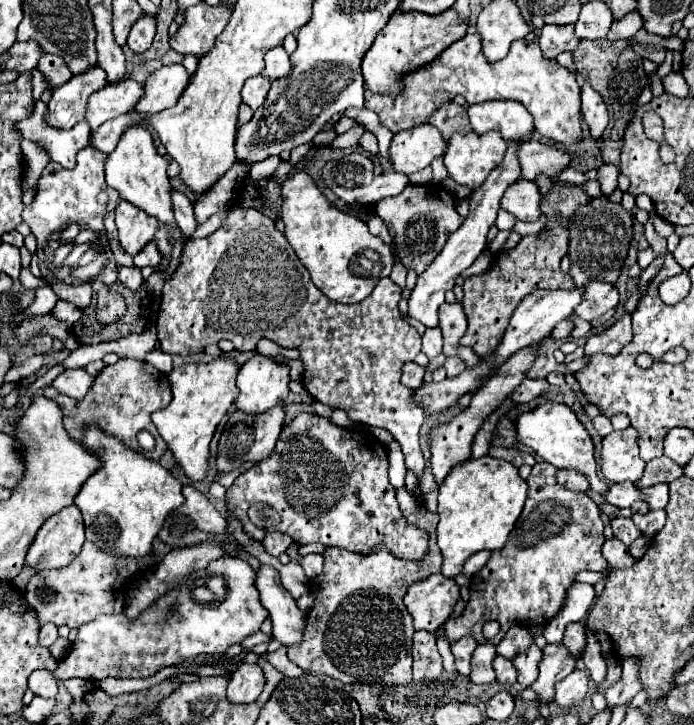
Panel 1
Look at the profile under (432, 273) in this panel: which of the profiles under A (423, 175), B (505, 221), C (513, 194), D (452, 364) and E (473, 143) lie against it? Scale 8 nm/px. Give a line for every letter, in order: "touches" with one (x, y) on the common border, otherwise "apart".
A: apart
B: touches (496, 215)
C: touches (506, 189)
D: apart
E: touches (493, 169)

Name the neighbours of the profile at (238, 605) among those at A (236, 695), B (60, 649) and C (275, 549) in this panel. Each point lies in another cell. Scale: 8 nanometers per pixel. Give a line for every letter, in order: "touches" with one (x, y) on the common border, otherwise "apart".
A: apart
B: touches (67, 653)
C: apart

